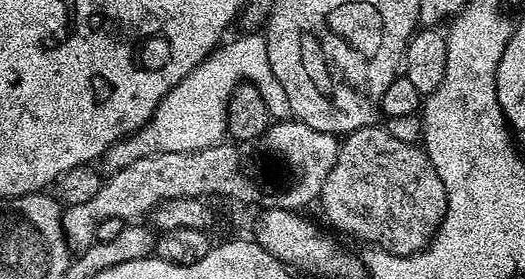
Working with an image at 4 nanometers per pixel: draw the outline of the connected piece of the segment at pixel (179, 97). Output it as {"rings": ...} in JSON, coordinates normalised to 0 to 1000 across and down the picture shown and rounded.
{"rings":[[[501,118],[455,122],[463,125],[419,151],[408,183],[400,183],[375,237],[366,244],[299,376],[299,391],[288,412],[288,430],[276,452],[265,459],[255,484],[225,498],[213,527],[206,530],[192,570],[198,616],[229,613],[238,606],[238,591],[253,591],[253,577],[261,577],[269,563],[284,563],[291,548],[360,548],[411,523],[427,495],[432,466],[432,380],[444,319],[465,290],[486,301],[497,348],[505,348],[505,376],[512,391],[518,430],[539,434],[554,412],[550,348],[543,348],[543,319],[535,319],[535,290],[528,290],[528,276],[520,269],[520,247],[512,233],[505,125]]]}

